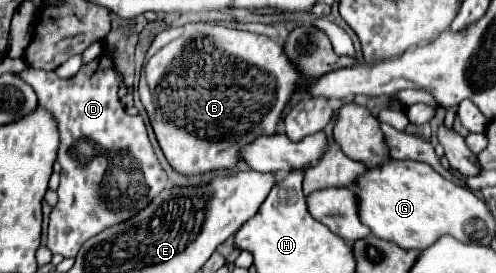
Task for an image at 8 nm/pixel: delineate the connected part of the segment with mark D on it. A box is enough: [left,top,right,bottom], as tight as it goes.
[19,55,167,257]

